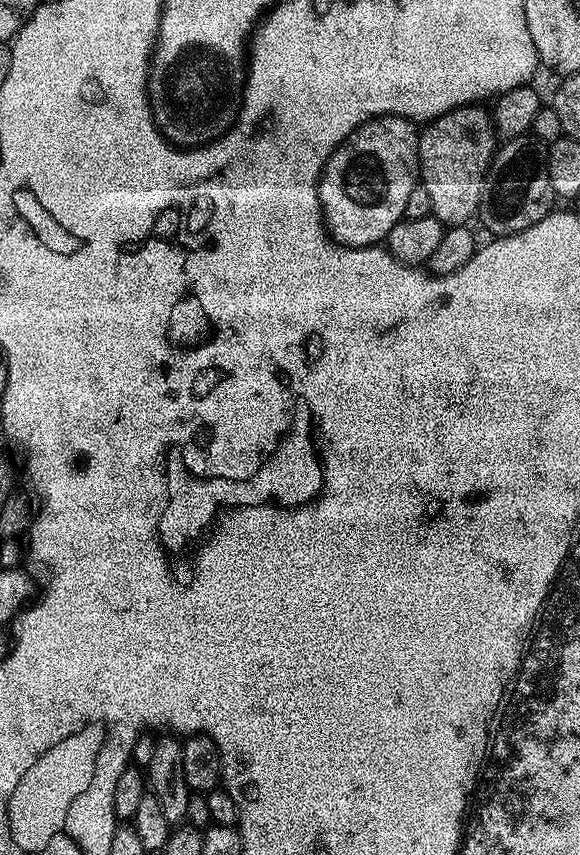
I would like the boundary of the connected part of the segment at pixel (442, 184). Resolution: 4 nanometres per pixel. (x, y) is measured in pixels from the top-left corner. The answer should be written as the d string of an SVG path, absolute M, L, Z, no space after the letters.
M479 103L465 104L463 108L455 108L446 114L429 120L423 125L418 136L418 151L420 153L419 183L426 186L430 194L432 215L445 226L464 226L471 216L480 211L480 199L484 197L484 179L488 177L488 168L492 165L492 157L498 147L498 133L492 122L492 113Z

